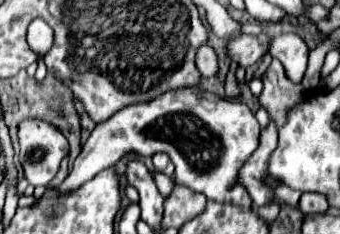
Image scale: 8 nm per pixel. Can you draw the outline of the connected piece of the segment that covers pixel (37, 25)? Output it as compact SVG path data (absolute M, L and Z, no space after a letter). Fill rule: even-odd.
M41 18L34 19L27 30L27 42L31 50L45 57L54 41L52 28Z

